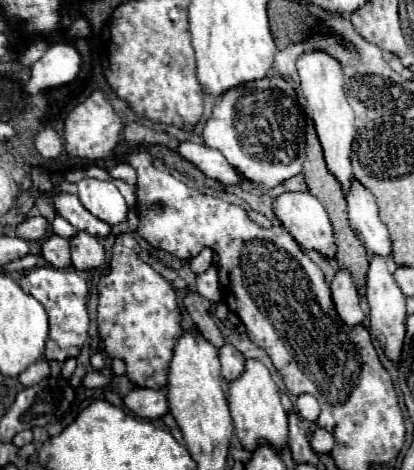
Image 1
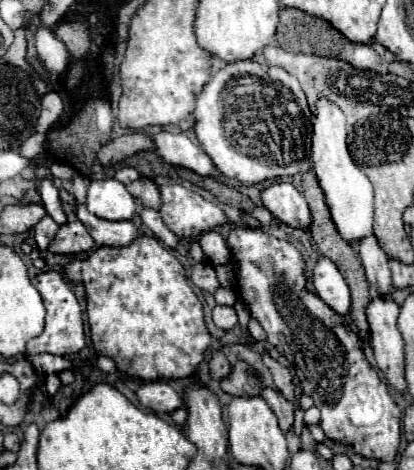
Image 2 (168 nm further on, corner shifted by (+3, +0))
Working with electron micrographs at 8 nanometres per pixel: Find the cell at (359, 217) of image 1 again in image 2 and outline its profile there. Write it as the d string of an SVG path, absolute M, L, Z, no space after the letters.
M365 237L359 245L359 259L363 263L371 293L375 297L387 297L393 291L391 271L389 271L389 257L385 257L379 241L375 237Z

